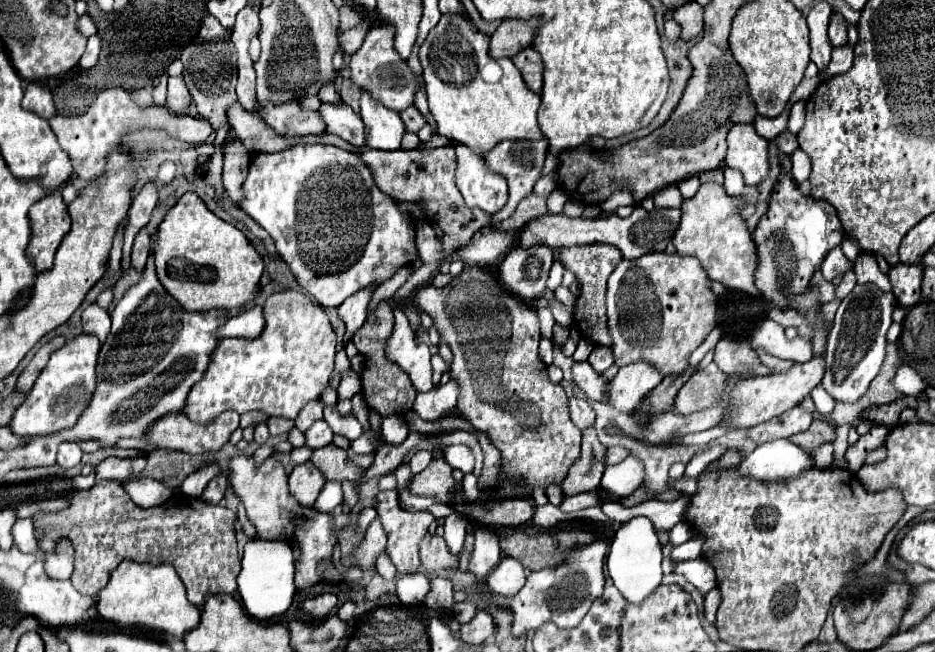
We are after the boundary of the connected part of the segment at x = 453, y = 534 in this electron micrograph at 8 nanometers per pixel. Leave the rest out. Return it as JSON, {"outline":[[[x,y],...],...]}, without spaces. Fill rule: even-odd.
{"outline":[[[458,512],[450,514],[446,520],[444,520],[444,540],[450,548],[450,552],[454,556],[460,558],[462,550],[464,550],[464,536],[466,536],[466,518]]]}

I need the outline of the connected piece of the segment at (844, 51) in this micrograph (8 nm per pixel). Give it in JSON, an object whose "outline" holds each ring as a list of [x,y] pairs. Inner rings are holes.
{"outline":[[[840,46],[840,48],[834,48],[832,50],[832,60],[828,64],[828,70],[826,74],[820,76],[820,80],[828,78],[828,76],[834,76],[834,74],[844,74],[852,68],[852,58],[854,58],[854,52],[852,52],[852,46]]]}

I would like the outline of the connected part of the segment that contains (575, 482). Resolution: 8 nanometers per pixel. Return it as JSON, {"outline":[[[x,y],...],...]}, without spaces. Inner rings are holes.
{"outline":[[[594,426],[582,431],[580,458],[571,466],[566,480],[562,482],[562,490],[566,496],[596,490],[604,474],[607,449],[603,448],[592,427]]]}

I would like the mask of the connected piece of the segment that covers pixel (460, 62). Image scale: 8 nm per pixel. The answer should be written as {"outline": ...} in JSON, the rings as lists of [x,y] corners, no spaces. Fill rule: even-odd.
{"outline":[[[442,16],[436,28],[428,34],[420,48],[420,62],[424,70],[426,80],[426,92],[428,92],[428,106],[438,122],[438,132],[442,136],[454,138],[462,144],[466,144],[474,152],[488,152],[502,140],[540,140],[542,132],[536,122],[536,112],[540,106],[540,96],[530,92],[526,88],[518,68],[512,64],[510,58],[500,58],[498,64],[504,70],[504,76],[498,82],[484,82],[480,76],[480,70],[490,62],[488,54],[488,36],[478,32],[472,22],[464,16]]]}

